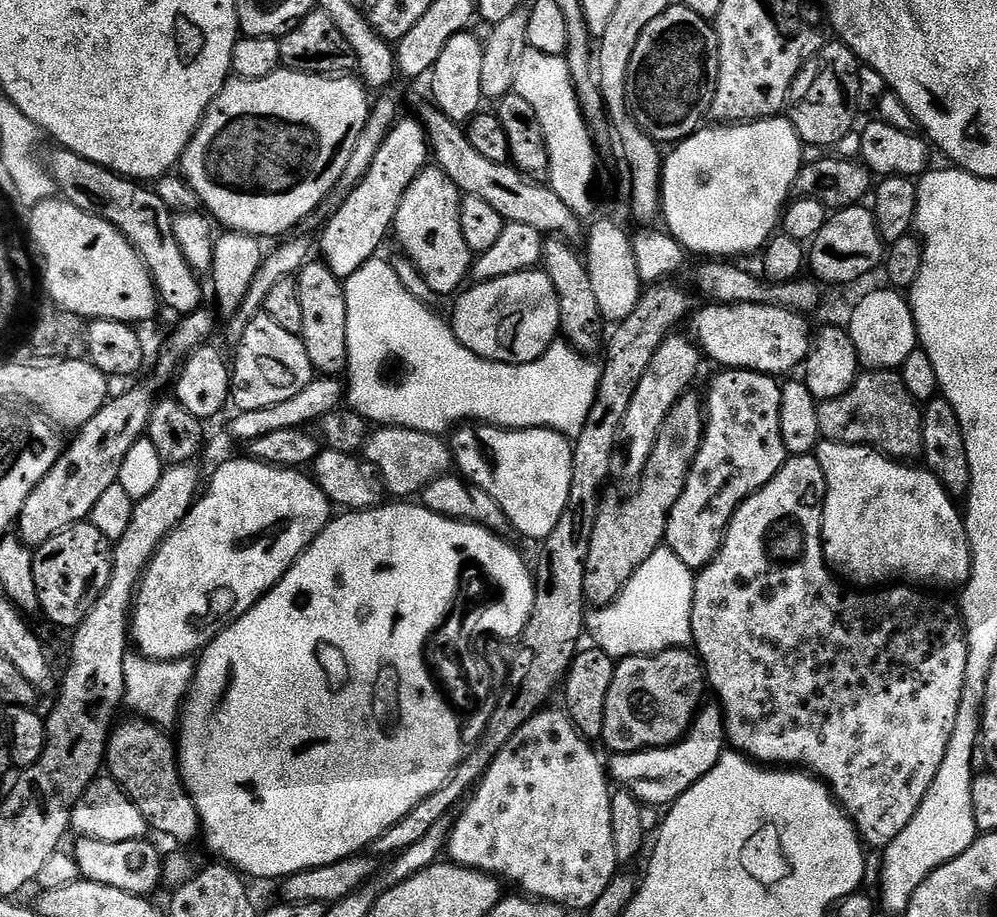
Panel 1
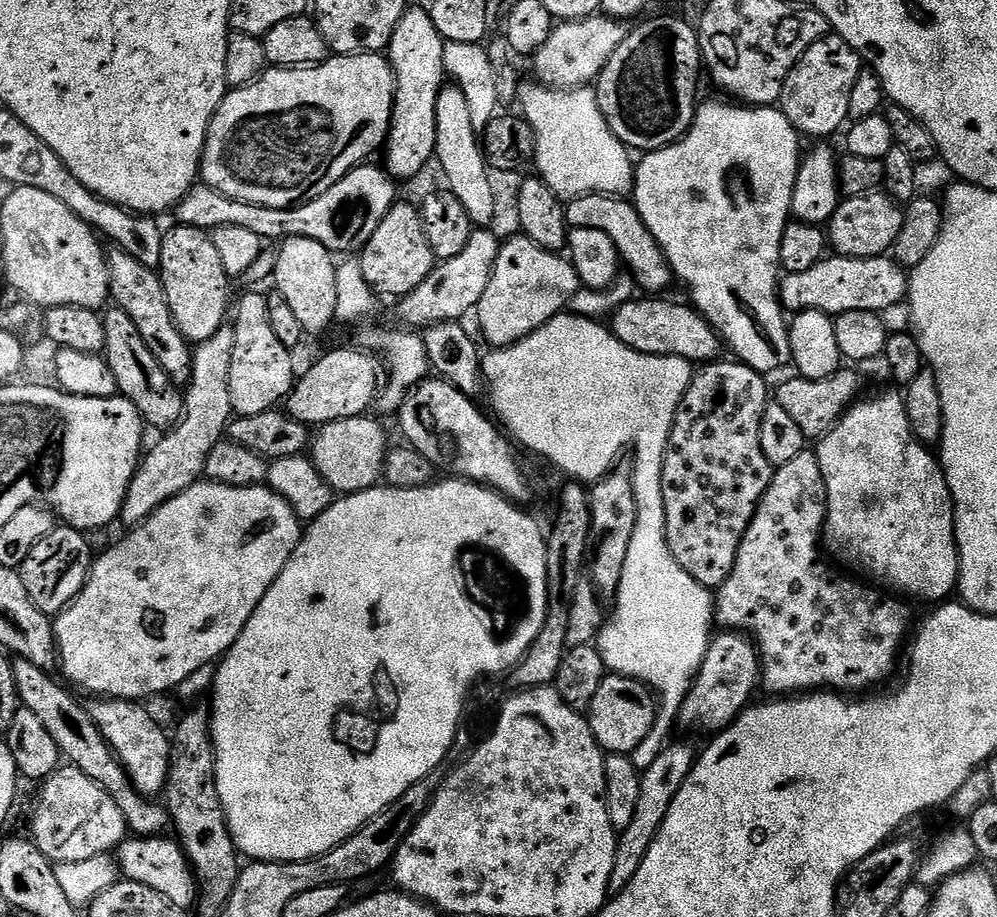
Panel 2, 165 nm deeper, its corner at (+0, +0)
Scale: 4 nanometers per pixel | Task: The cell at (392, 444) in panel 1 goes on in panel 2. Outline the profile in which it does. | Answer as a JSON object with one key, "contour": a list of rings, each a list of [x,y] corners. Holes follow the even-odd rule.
{"contour":[[[371,415],[355,416],[339,420],[333,424],[325,424],[315,433],[310,445],[310,455],[319,469],[325,481],[338,494],[351,494],[353,492],[365,492],[367,488],[377,487],[381,483],[385,472],[385,461],[388,459],[390,443],[384,428],[376,420],[371,420]]]}

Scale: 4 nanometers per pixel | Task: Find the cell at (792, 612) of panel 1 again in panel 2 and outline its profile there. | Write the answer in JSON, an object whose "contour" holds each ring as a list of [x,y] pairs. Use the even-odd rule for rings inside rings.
{"contour":[[[805,450],[794,462],[786,462],[786,466],[775,469],[772,485],[760,500],[760,507],[746,530],[730,578],[726,578],[714,596],[715,623],[721,629],[751,635],[760,650],[763,691],[772,692],[768,694],[776,698],[813,690],[860,694],[875,689],[872,688],[875,684],[891,678],[900,647],[904,639],[906,644],[913,627],[912,612],[903,604],[903,599],[876,586],[867,588],[856,580],[836,577],[824,565],[820,548],[822,552],[822,533],[827,518],[828,487],[824,472],[815,451]]]}

